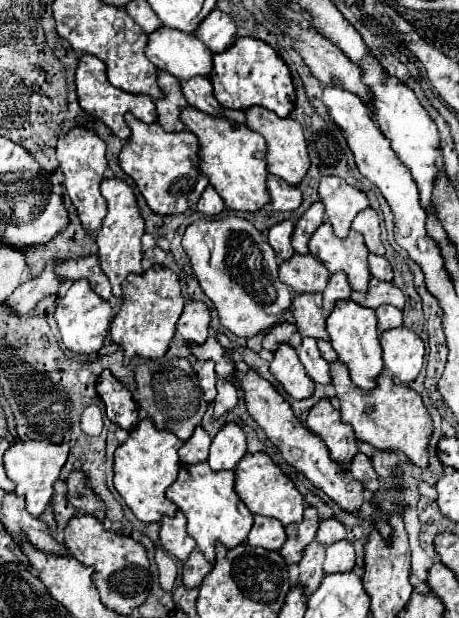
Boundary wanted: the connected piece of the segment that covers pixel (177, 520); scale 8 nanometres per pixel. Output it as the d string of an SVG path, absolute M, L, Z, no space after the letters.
M177 511L173 517L165 515L161 519L159 541L169 555L177 557L179 561L187 561L189 553L195 549L195 539L185 531L185 517L181 511Z

